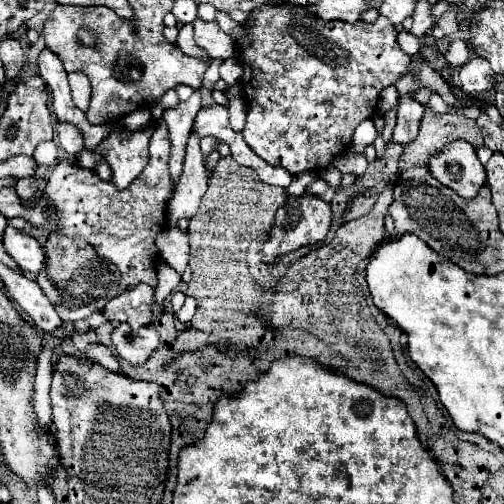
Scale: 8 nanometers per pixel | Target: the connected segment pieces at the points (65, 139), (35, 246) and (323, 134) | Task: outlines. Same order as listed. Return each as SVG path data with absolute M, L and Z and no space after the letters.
M59 122L57 136L69 156L77 156L81 152L83 146L81 146L81 134L77 134L77 126L73 126L71 122Z
M17 228L5 230L3 244L5 244L7 254L15 260L15 264L17 264L23 272L37 274L37 272L43 268L45 250L39 246L39 242L37 242L33 236L23 234L23 232L19 232Z
M265 4L255 8L241 26L245 34L237 38L237 58L243 66L241 88L249 104L243 138L267 164L281 166L293 176L305 170L321 172L337 154L347 152L355 128L377 112L379 92L395 84L411 62L411 56L397 44L395 26L385 16L379 16L373 24L363 20L357 24L323 22L323 18L297 4Z

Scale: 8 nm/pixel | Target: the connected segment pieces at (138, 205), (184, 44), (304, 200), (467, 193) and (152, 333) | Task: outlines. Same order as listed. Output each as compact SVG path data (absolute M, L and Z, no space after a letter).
M163 120L155 124L151 160L129 188L117 190L111 180L101 180L93 170L69 164L69 160L59 160L41 198L37 198L35 204L27 204L33 212L33 226L61 236L85 238L103 258L117 264L121 270L121 290L141 282L153 288L157 286L155 262L159 260L159 250L155 238L167 228L165 210L171 200L173 180L169 174L169 128Z
M185 24L181 30L179 30L179 38L177 38L177 46L187 54L187 56L195 56L195 58L205 58L211 62L209 54L205 54L205 50L197 48L197 44L193 42L193 26L191 24Z
M313 194L289 196L287 202L285 202L285 206L281 206L277 210L277 216L275 216L275 224L273 224L269 242L261 248L263 260L265 262L273 262L275 256L279 256L279 254L297 250L303 244L317 244L317 242L321 242L327 236L329 228L331 228L331 218L333 218L331 204L325 202L323 198L313 196Z
M463 138L449 142L441 154L429 158L429 170L441 184L463 198L477 196L479 188L485 184L485 168L477 158L475 148Z
M119 324L113 330L111 342L113 342L117 354L125 362L129 362L133 366L141 366L159 348L161 338L153 326L143 326L139 330L131 330L129 324Z

